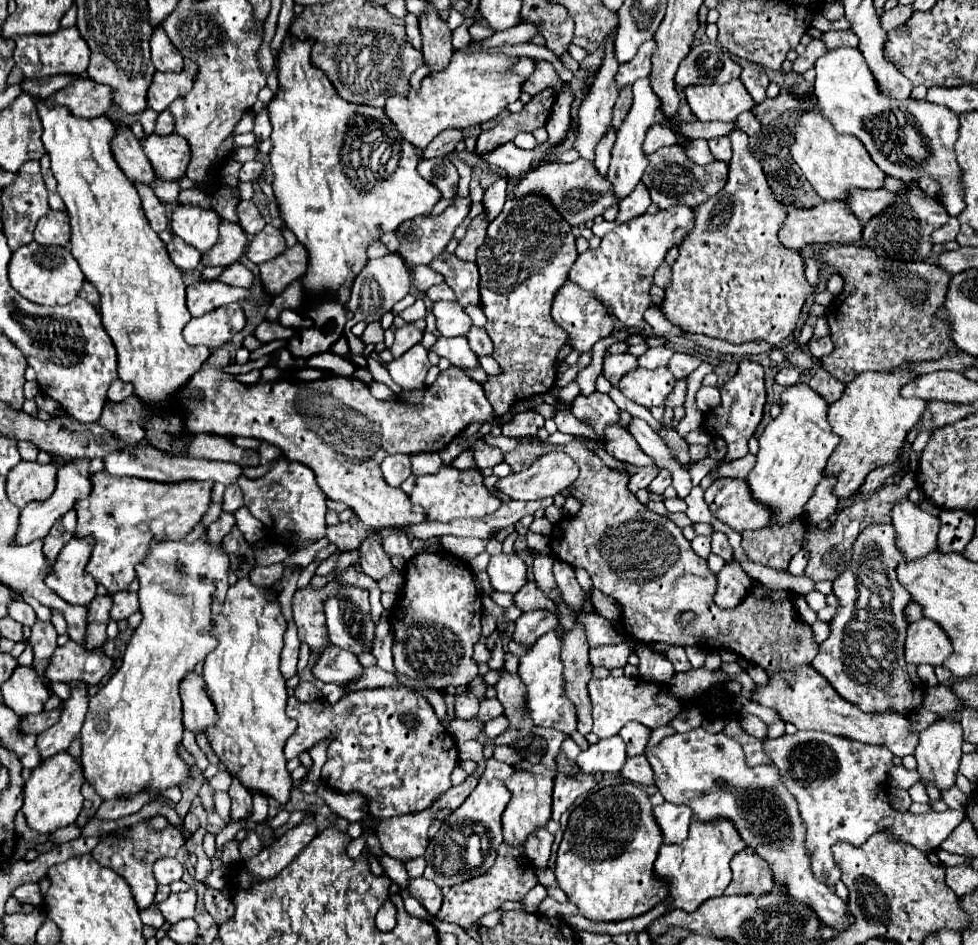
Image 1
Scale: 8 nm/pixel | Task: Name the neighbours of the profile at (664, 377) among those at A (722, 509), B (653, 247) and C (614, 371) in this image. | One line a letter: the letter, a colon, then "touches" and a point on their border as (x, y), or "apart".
A: apart
B: apart
C: touches (626, 374)

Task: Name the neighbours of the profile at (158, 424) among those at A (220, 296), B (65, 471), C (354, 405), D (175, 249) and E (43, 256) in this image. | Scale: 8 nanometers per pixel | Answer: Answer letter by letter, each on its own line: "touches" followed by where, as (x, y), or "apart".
A: touches (186, 303)
B: apart
C: touches (177, 390)
D: touches (172, 260)
E: touches (77, 262)

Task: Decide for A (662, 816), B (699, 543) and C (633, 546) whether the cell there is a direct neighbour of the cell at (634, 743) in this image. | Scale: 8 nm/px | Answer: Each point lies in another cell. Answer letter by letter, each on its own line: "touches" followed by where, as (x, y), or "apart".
A: apart
B: apart
C: apart

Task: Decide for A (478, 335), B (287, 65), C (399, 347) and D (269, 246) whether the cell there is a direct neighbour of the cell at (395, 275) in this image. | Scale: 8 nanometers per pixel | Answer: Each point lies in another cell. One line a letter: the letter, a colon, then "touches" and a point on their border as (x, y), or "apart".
A: apart
B: touches (350, 287)
C: apart
D: apart

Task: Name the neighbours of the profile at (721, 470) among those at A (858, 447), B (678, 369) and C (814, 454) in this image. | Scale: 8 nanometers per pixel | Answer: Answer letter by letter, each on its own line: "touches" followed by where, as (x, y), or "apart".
A: apart
B: apart
C: touches (752, 467)

